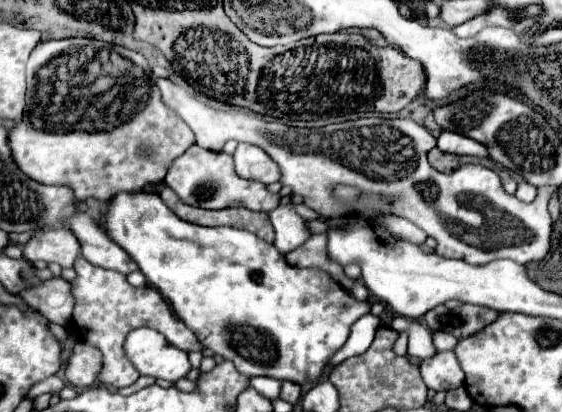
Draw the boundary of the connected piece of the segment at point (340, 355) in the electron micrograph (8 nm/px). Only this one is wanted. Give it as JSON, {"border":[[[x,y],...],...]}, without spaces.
{"border":[[[364,314],[360,320],[354,322],[352,330],[350,330],[350,338],[346,340],[346,344],[328,360],[328,366],[338,366],[342,360],[350,358],[350,356],[358,356],[362,352],[366,352],[374,340],[376,328],[380,326],[378,316],[374,314]]]}

